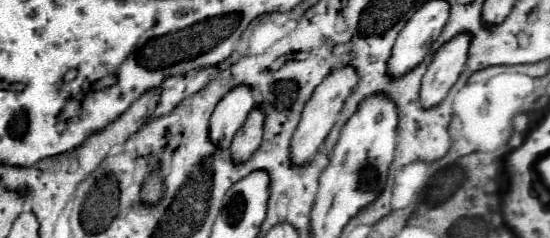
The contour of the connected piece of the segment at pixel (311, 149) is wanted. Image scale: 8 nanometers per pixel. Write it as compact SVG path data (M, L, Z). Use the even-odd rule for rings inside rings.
M346 65L346 67L340 67L340 69L332 69L330 75L314 89L314 95L310 97L310 101L306 103L304 111L302 111L302 119L300 119L300 125L292 137L292 161L296 165L304 165L304 163L310 163L312 157L320 151L320 145L322 141L326 139L328 131L334 127L336 123L336 117L338 113L342 111L344 107L344 101L346 97L350 95L350 91L354 89L354 85L358 83L358 71L352 67L352 65Z

